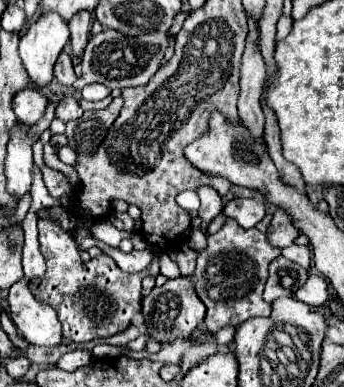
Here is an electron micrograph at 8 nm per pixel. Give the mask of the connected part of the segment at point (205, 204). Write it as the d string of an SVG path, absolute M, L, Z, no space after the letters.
M199 187L197 195L201 199L201 207L199 207L199 217L203 219L203 229L223 211L223 203L221 203L221 195L211 189L211 187Z

